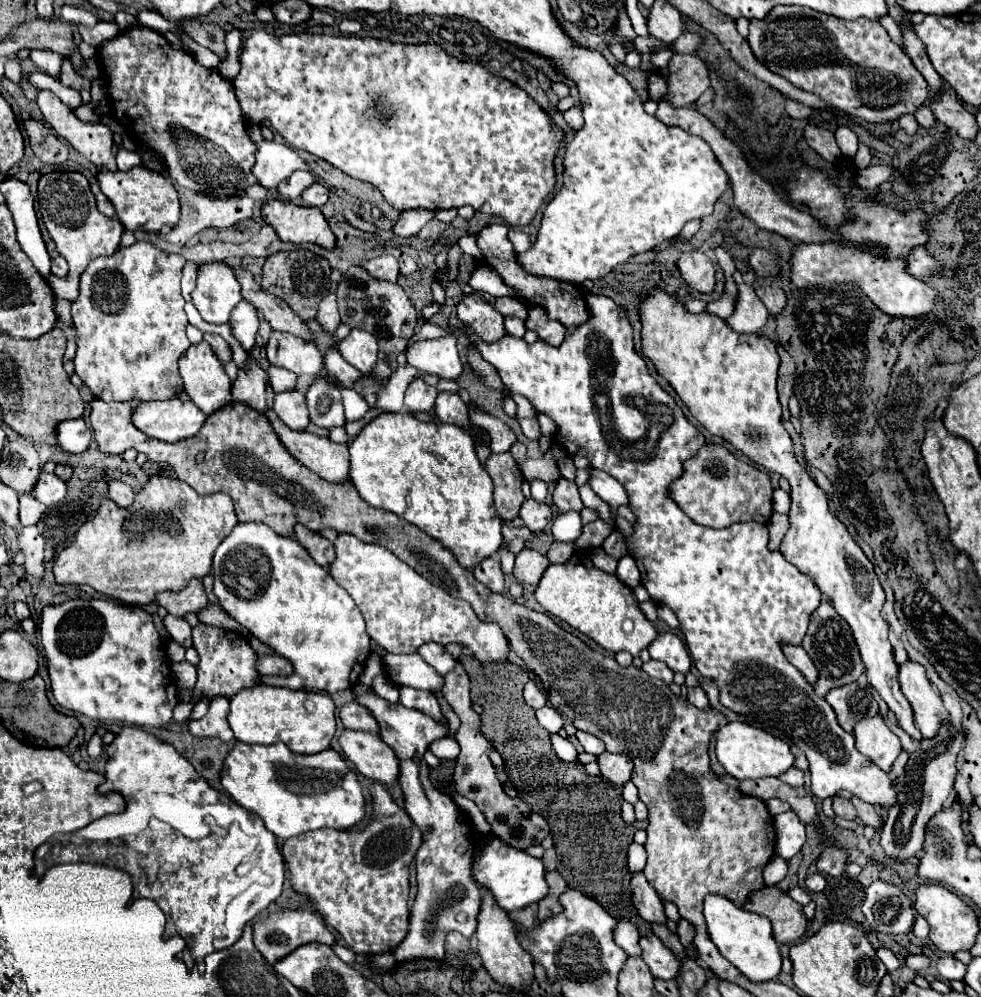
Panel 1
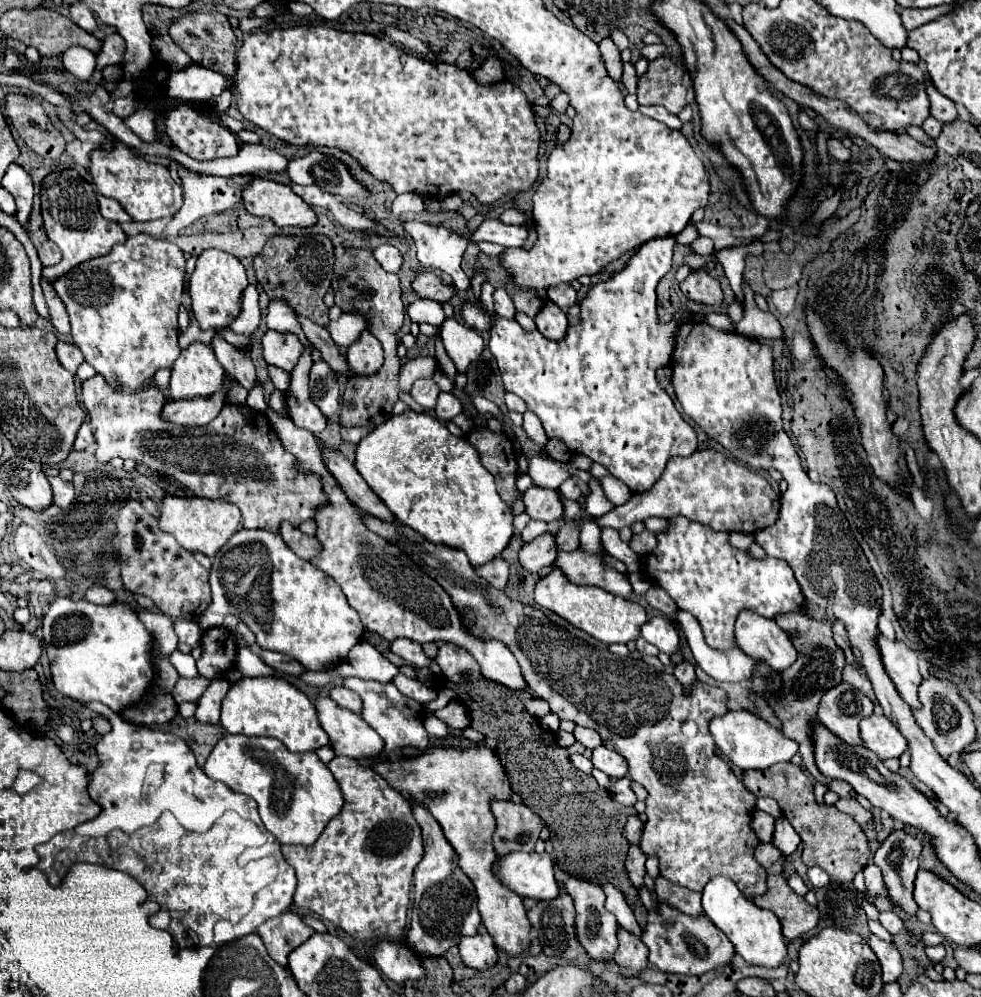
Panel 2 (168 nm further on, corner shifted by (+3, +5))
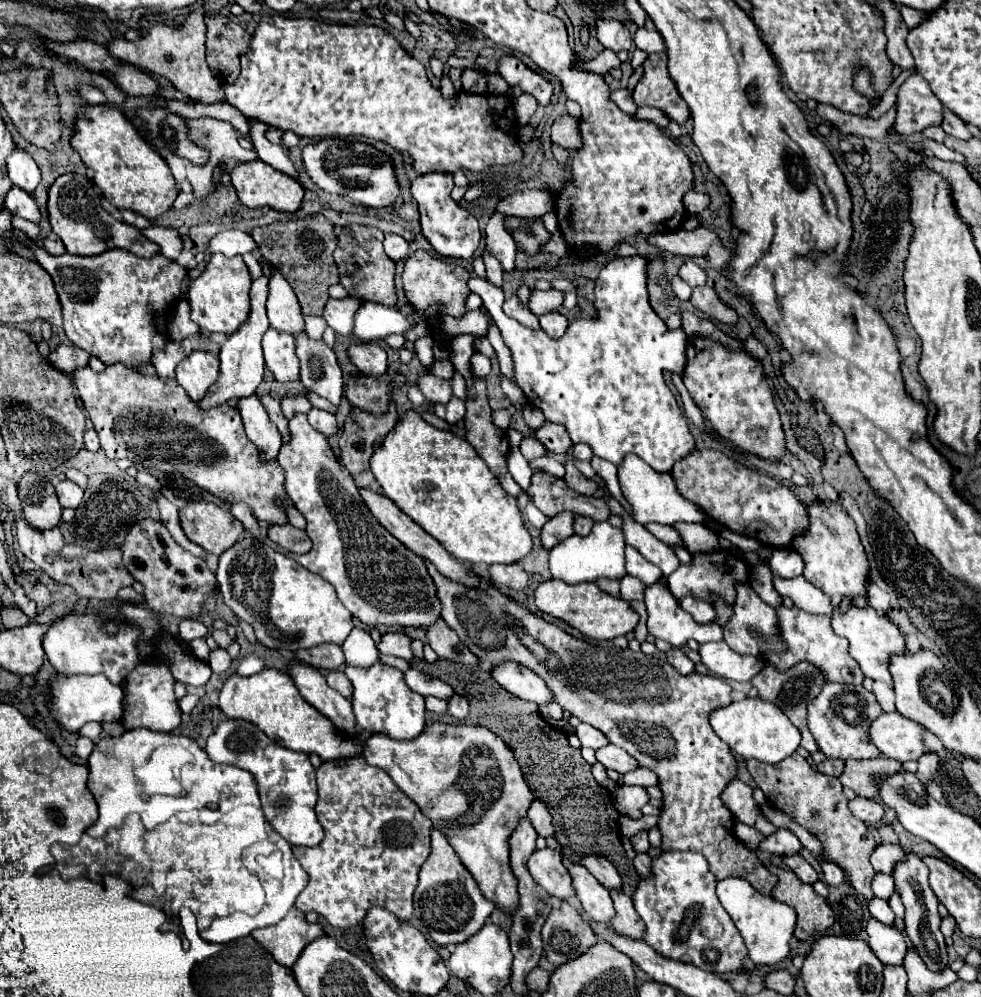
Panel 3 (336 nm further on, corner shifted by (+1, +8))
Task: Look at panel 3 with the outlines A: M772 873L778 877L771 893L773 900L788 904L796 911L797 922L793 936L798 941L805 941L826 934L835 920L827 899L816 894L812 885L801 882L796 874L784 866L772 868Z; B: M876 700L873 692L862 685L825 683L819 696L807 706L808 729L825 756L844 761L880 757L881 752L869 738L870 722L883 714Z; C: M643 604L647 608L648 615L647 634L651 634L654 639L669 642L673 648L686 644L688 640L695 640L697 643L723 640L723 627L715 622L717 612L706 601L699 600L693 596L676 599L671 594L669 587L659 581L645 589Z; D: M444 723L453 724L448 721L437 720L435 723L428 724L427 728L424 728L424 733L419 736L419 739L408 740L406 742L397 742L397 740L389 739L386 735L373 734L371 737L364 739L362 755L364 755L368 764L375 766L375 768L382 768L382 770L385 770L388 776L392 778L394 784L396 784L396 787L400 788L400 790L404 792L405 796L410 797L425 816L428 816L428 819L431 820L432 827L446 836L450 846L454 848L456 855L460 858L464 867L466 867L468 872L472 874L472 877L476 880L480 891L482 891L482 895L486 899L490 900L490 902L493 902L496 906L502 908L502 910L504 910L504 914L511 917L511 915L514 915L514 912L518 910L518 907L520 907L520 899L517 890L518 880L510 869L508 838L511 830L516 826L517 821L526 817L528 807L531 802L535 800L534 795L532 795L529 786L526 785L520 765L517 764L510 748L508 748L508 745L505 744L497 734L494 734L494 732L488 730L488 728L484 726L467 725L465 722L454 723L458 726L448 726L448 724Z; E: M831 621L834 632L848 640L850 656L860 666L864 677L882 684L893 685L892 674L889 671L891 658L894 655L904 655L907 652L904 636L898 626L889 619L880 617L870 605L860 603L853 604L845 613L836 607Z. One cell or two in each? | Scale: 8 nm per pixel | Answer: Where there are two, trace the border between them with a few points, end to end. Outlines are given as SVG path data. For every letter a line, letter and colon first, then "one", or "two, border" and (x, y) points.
A: one
B: one
C: two, border (679, 599), (679, 605), (696, 623), (714, 622)
D: one
E: one

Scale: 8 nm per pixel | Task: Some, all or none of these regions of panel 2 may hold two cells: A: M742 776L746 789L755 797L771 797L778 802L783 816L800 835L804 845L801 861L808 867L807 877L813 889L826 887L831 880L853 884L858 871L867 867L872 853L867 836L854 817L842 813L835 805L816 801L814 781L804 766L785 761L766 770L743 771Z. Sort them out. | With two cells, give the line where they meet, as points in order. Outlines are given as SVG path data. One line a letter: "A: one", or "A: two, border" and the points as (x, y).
A: two, border (808, 868), (814, 865), (819, 866), (831, 879)

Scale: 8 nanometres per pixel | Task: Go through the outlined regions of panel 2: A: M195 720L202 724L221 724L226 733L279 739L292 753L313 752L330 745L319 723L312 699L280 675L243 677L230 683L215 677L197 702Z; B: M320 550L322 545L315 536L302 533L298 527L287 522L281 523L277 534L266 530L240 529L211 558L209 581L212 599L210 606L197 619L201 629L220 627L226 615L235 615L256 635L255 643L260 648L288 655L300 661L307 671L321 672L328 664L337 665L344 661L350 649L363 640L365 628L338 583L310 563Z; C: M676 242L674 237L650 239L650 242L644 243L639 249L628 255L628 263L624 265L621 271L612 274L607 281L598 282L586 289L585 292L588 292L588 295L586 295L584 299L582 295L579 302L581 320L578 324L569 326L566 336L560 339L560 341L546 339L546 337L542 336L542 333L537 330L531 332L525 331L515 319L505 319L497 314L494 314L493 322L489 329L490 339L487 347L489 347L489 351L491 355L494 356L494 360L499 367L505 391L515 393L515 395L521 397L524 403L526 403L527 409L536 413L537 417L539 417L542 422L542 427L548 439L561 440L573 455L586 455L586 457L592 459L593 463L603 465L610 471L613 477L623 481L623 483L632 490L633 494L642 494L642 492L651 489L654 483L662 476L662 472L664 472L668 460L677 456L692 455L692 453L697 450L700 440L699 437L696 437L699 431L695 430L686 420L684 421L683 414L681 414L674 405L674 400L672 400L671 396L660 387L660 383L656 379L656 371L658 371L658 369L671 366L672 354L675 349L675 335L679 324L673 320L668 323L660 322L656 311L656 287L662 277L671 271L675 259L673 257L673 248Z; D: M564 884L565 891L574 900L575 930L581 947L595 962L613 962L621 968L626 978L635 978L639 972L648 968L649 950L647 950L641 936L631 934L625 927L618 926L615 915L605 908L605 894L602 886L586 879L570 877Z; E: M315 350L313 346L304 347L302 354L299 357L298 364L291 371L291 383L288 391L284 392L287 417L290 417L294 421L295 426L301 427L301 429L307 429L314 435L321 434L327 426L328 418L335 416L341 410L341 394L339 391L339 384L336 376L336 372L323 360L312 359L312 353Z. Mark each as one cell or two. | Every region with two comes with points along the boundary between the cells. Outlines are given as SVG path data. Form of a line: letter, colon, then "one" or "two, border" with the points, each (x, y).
A: two, border (233, 684), (221, 700), (219, 723)
B: two, border (277, 534), (298, 556), (309, 561)
C: one
D: two, border (619, 926), (616, 929), (617, 946), (612, 953), (612, 959)
E: two, border (314, 361), (308, 372), (308, 394), (313, 403), (327, 418)

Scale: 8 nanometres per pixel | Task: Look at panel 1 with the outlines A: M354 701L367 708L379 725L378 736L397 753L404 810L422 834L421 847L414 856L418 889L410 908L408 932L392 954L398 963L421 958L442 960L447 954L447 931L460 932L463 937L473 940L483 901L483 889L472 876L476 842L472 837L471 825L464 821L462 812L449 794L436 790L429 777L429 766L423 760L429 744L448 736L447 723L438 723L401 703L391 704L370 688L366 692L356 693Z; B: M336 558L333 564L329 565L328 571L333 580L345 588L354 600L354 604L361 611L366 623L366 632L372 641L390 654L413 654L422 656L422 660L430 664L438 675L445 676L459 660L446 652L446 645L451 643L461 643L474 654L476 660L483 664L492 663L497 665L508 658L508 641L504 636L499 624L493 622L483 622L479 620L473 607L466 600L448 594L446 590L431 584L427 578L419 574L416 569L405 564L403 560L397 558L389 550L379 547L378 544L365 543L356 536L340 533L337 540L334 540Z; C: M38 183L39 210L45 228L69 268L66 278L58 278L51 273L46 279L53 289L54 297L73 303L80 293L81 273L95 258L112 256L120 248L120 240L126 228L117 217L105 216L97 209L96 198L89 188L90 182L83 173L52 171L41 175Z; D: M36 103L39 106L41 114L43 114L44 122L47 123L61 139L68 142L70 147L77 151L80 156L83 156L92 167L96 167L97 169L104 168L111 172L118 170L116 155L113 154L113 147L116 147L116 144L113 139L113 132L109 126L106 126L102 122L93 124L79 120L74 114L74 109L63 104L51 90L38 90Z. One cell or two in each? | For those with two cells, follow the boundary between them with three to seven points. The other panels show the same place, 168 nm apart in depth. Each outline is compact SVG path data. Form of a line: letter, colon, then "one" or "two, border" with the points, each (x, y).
A: one
B: two, border (444, 646), (441, 643), (428, 641), (423, 643), (416, 650), (416, 653)
C: one
D: one

